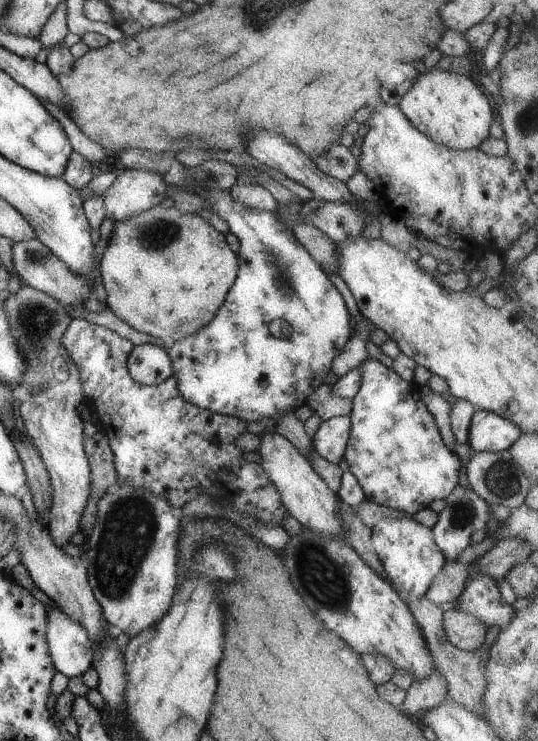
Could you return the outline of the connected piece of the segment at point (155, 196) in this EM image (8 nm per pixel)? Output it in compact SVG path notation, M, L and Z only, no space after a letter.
M123 168L123 171L115 178L112 186L105 190L102 198L105 202L105 218L110 215L116 221L125 221L135 214L151 209L167 197L167 186L164 177L159 172L137 168Z

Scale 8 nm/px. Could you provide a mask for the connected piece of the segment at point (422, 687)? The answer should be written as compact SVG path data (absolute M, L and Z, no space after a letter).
M435 668L427 679L414 681L405 691L401 710L412 720L420 722L422 713L438 706L444 700L447 693L447 680Z

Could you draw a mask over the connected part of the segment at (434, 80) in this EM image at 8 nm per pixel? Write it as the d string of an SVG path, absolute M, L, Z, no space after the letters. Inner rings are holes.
M436 68L429 69L426 74L419 74L411 89L402 97L398 105L412 126L422 131L422 134L429 136L438 144L461 151L478 149L480 144L490 136L490 125L497 119L495 108L490 106L488 98L471 76L443 71L442 69L436 70Z

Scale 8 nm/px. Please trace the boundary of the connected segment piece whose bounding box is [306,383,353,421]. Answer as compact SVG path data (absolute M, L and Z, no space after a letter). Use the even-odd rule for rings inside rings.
M322 383L313 390L313 393L307 398L306 404L323 420L332 417L349 415L353 402L351 399L341 399L334 396L331 386Z

